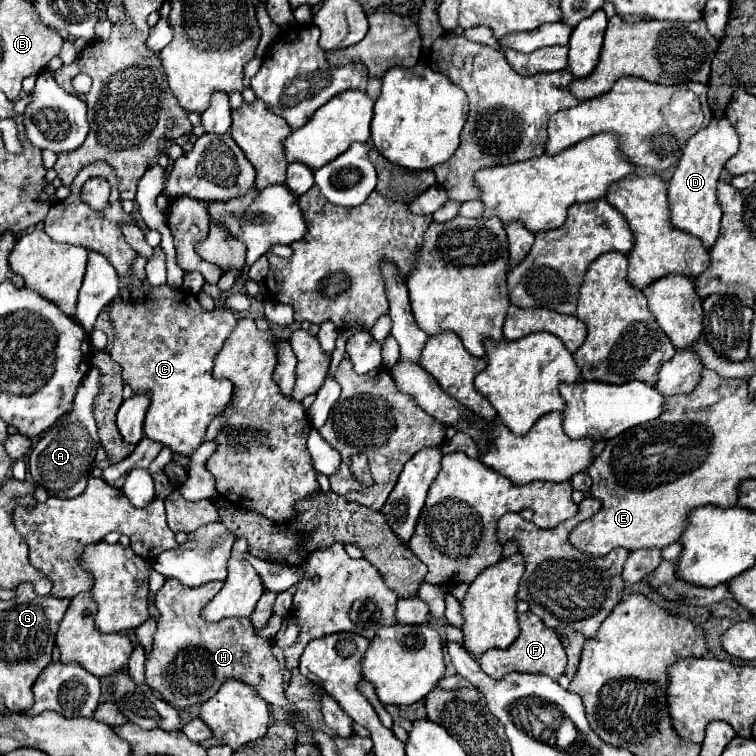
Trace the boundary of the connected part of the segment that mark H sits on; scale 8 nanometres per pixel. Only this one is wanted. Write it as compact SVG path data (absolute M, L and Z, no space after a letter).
M174 578L164 582L156 594L160 622L154 634L152 656L146 660L146 684L160 692L166 702L182 710L212 698L226 678L238 678L252 684L268 704L280 706L296 718L302 718L284 694L282 670L272 654L272 640L260 638L250 618L224 618L220 622L206 622L202 618L204 606L220 590L222 582L208 582L200 588L182 586Z

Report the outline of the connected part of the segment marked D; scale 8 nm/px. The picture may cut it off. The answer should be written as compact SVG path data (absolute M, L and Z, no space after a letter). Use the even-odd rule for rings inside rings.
M726 116L712 118L706 128L698 130L688 140L668 186L672 224L688 234L698 236L706 248L714 246L720 230L720 218L722 218L722 210L716 200L716 184L726 162L738 152L738 146L740 146L740 138L734 124Z

